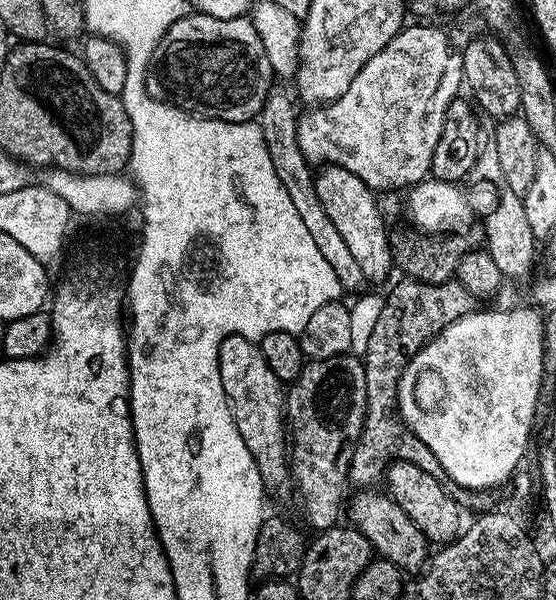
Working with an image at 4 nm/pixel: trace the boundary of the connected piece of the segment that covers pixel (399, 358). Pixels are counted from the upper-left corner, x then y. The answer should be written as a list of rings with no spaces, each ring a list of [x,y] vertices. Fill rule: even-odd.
[[[401,279],[390,293],[384,294],[385,302],[379,319],[368,340],[363,362],[367,379],[366,417],[362,433],[353,446],[353,458],[349,464],[349,481],[357,487],[373,487],[382,480],[391,461],[410,461],[423,471],[437,473],[435,455],[418,439],[399,416],[397,391],[401,377],[414,355],[431,338],[441,333],[455,319],[474,312],[475,298],[457,280],[428,285],[422,281]]]

